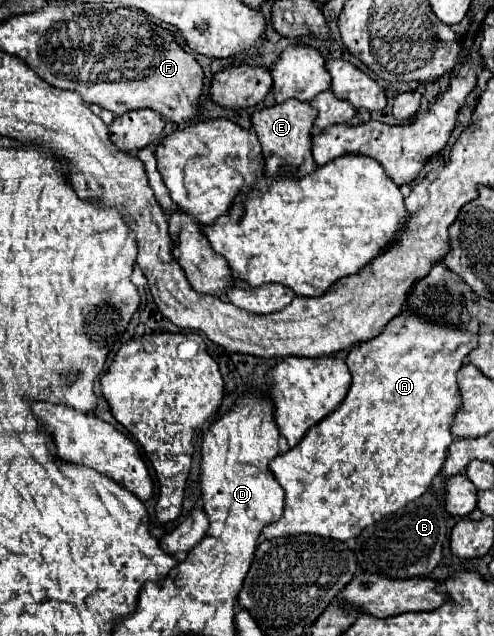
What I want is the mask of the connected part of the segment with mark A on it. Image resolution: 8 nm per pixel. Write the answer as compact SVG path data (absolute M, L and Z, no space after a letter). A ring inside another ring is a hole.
M402 312L392 318L376 338L356 344L350 350L346 364L352 374L352 386L344 402L322 422L312 426L300 444L270 462L270 472L284 488L286 500L282 518L264 526L262 538L310 534L346 542L380 518L402 510L430 488L452 444L450 424L456 408L460 408L456 372L468 352L476 348L478 322L464 314L464 324L464 328L436 326L424 322L420 316Z

